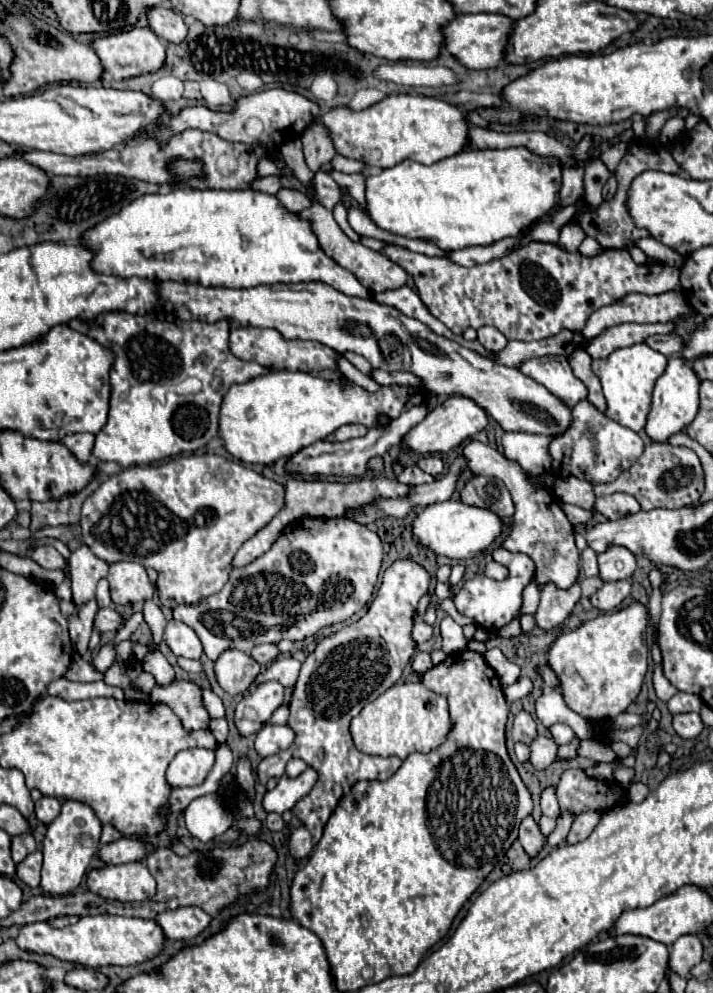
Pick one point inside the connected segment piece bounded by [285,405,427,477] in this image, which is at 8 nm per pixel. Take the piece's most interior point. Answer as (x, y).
(349, 458)

